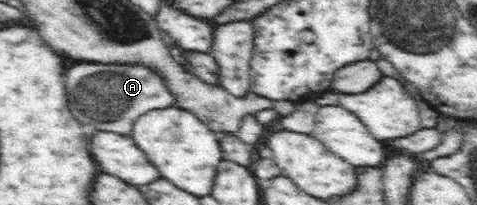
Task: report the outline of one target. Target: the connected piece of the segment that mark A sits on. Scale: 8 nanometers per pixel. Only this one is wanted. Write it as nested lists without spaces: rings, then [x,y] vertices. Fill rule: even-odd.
[[[78,63],[63,75],[67,108],[79,120],[88,137],[95,132],[117,132],[129,136],[139,116],[156,109],[176,106],[175,96],[163,83],[163,78],[144,64]]]

